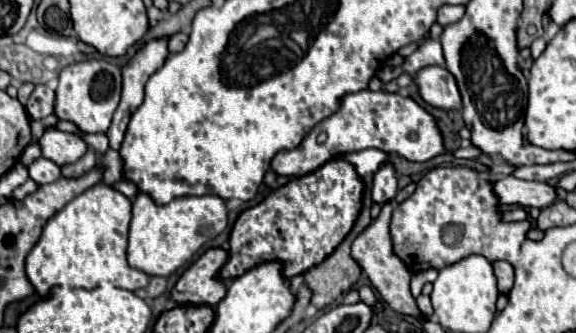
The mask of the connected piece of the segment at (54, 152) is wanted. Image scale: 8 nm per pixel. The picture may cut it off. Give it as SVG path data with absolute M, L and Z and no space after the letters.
M52 127L46 129L46 133L40 139L40 145L42 155L60 167L76 163L88 151L88 145L78 135L62 133Z

